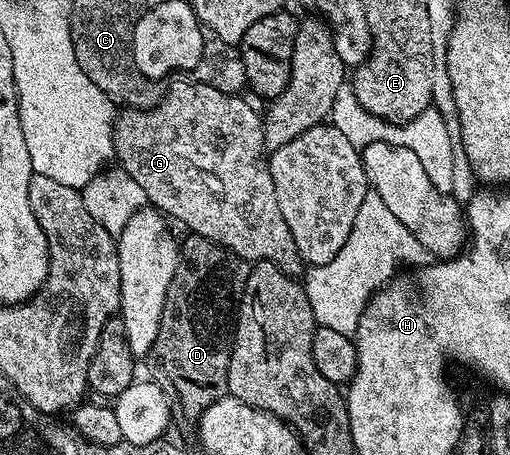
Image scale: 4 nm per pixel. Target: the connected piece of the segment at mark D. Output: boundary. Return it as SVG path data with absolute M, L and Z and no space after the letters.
M188 234L186 238L179 248L179 264L173 273L173 281L169 281L169 293L165 297L165 309L161 313L157 337L151 346L149 362L155 370L154 378L170 388L174 398L183 402L185 410L201 413L224 394L227 386L233 320L247 284L248 268L241 256L233 254L228 247L214 243L212 239L192 234Z

